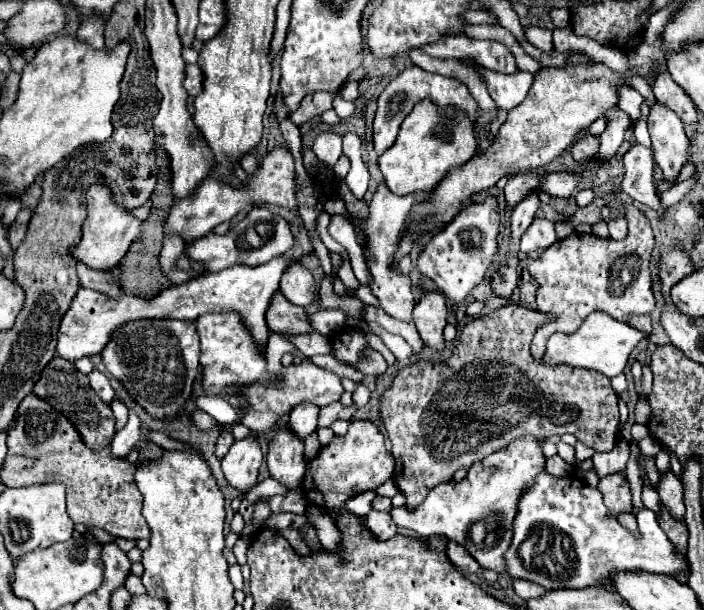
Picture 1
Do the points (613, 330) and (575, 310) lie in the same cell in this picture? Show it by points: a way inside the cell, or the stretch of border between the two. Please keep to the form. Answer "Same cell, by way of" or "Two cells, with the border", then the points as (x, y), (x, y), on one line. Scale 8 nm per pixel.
Two cells, with the border (558, 332), (565, 332), (566, 334), (576, 332), (582, 325), (582, 322), (592, 312), (597, 311), (604, 311), (614, 320), (631, 325)

